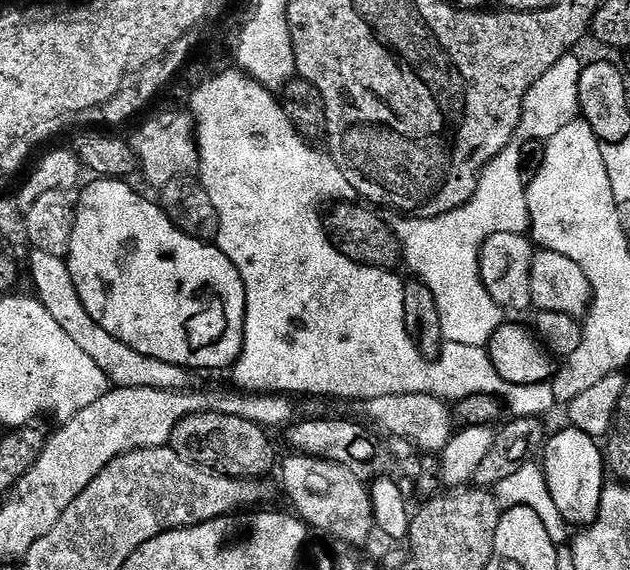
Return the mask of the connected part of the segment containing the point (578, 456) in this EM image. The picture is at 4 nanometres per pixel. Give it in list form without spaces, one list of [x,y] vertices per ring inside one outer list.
[[[571,427],[561,437],[549,436],[542,454],[544,478],[550,495],[564,520],[572,527],[593,525],[600,514],[606,484],[606,457],[597,438]]]

